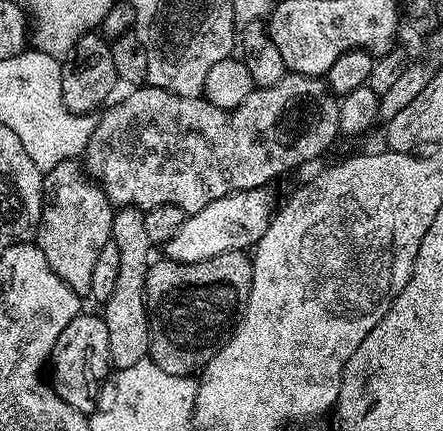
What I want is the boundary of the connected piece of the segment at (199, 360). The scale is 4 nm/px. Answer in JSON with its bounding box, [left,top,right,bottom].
[145,249,253,377]

